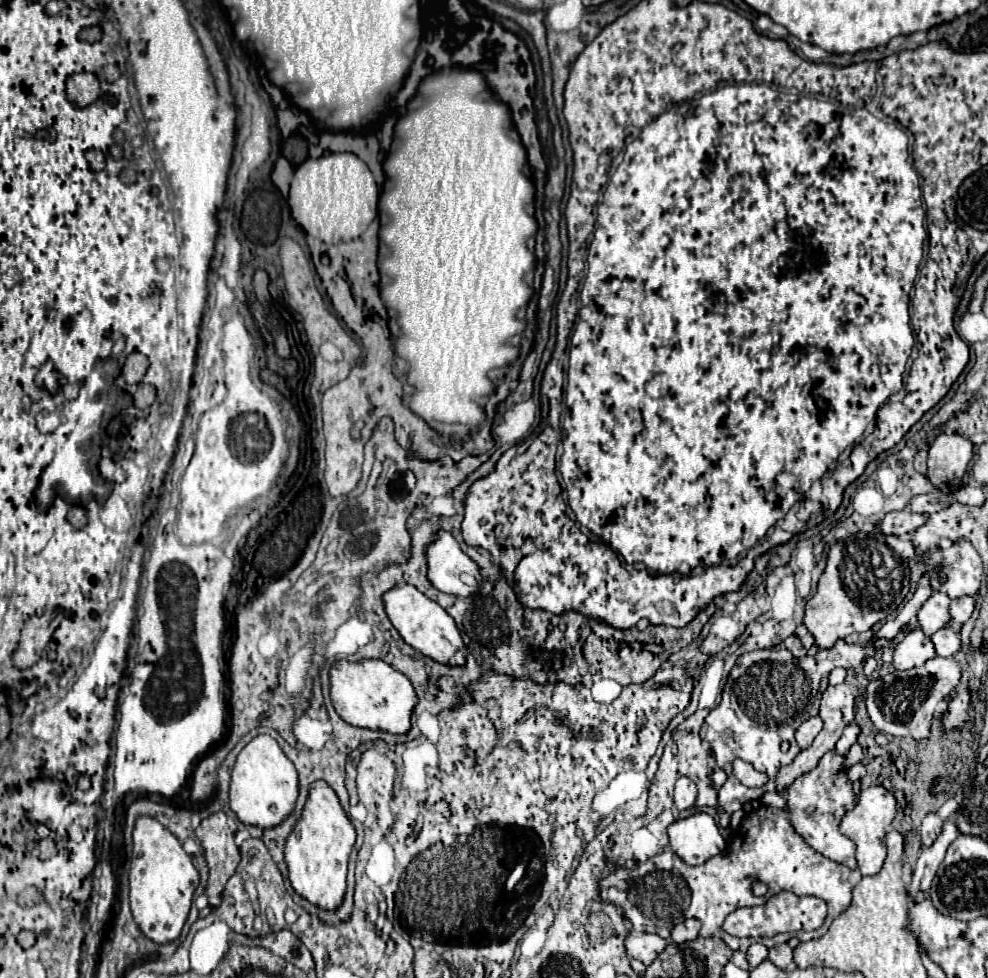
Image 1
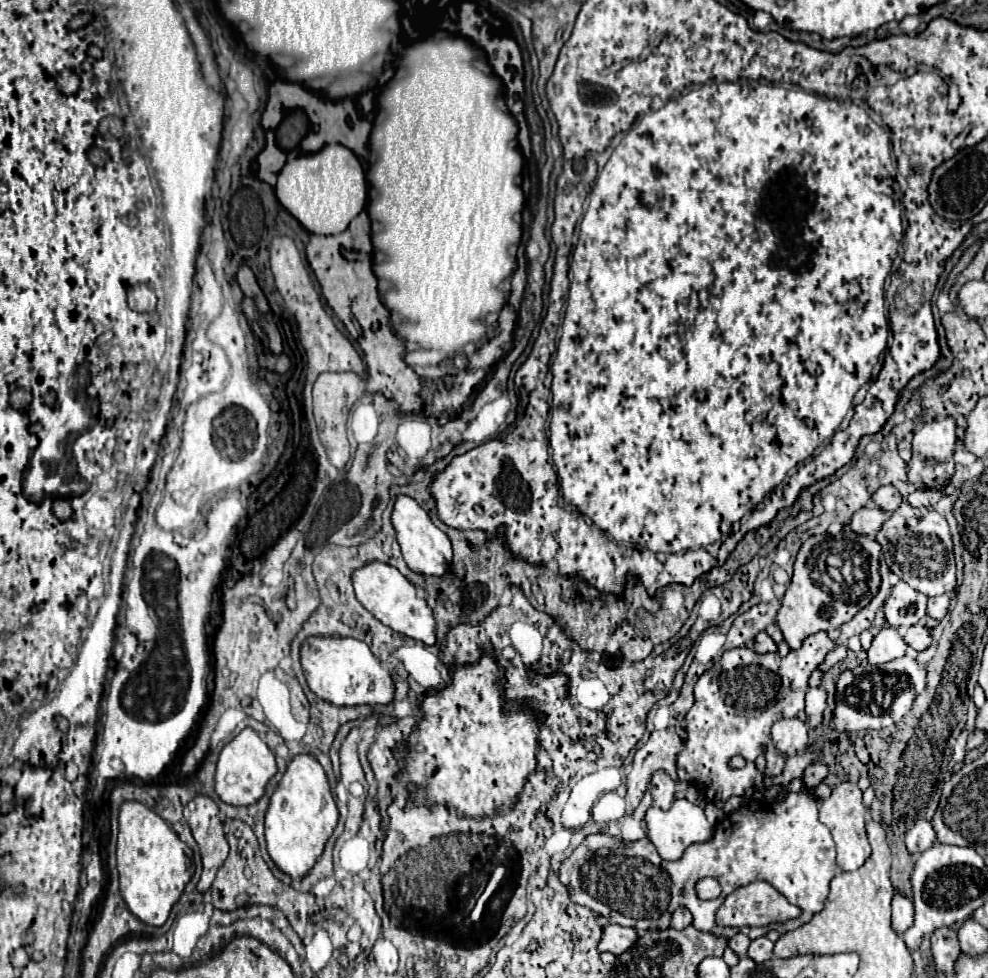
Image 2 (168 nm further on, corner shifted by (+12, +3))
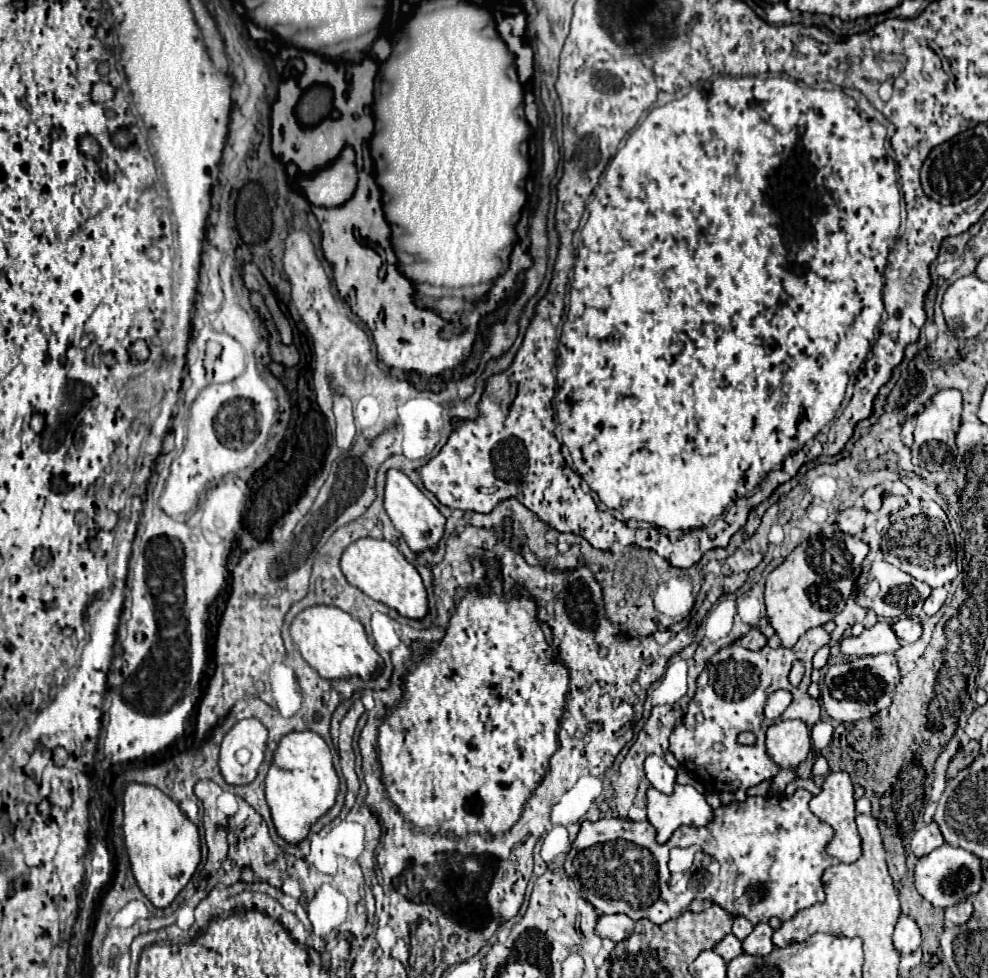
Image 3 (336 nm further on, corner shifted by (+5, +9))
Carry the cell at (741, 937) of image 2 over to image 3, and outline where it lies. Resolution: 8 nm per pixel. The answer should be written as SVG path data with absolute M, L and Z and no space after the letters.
M734 917L732 933L734 933L740 941L744 941L744 939L752 933L752 929L754 929L754 925L752 925L752 923L748 923L748 919L744 919L744 917Z

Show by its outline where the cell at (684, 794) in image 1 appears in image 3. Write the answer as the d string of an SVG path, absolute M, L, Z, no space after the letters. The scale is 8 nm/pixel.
M648 755L644 761L644 771L648 771L648 781L652 783L652 787L668 795L672 793L672 787L676 783L676 771L664 761L664 757Z

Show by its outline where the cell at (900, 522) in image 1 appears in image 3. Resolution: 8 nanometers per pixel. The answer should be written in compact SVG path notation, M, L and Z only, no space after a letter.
M850 507L846 511L842 511L836 519L838 527L842 533L848 535L858 535L864 529L864 517L866 517L866 509L864 507Z

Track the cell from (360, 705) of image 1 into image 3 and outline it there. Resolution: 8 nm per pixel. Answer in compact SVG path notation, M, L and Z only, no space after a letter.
M312 605L300 611L290 625L290 637L298 645L304 661L314 667L324 679L346 679L358 675L368 681L376 675L376 671L382 669L382 657L368 641L362 623L338 607Z

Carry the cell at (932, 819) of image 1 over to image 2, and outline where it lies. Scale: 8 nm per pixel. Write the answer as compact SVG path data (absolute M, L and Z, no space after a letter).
M925 819L917 821L907 833L905 833L905 845L909 849L909 853L921 853L925 849L929 849L935 841L935 831L933 825Z

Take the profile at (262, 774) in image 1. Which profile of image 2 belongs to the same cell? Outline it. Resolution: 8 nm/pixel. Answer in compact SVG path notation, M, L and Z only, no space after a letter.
M245 727L233 741L229 741L219 755L217 775L215 775L215 791L227 805L247 807L255 805L263 795L271 777L277 773L275 755L269 751L265 741L251 729Z

